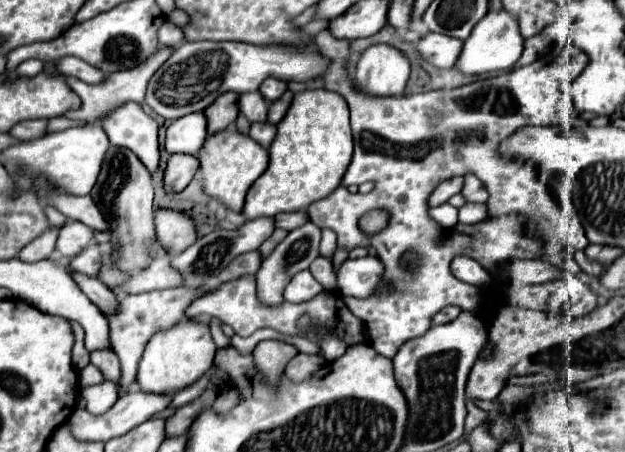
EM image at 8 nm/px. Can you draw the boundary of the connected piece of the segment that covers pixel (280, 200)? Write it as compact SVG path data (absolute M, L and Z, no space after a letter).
M304 89L294 95L278 133L268 149L268 169L256 179L246 195L244 217L274 217L282 211L306 209L310 203L330 195L352 159L350 113L346 99L328 89Z

